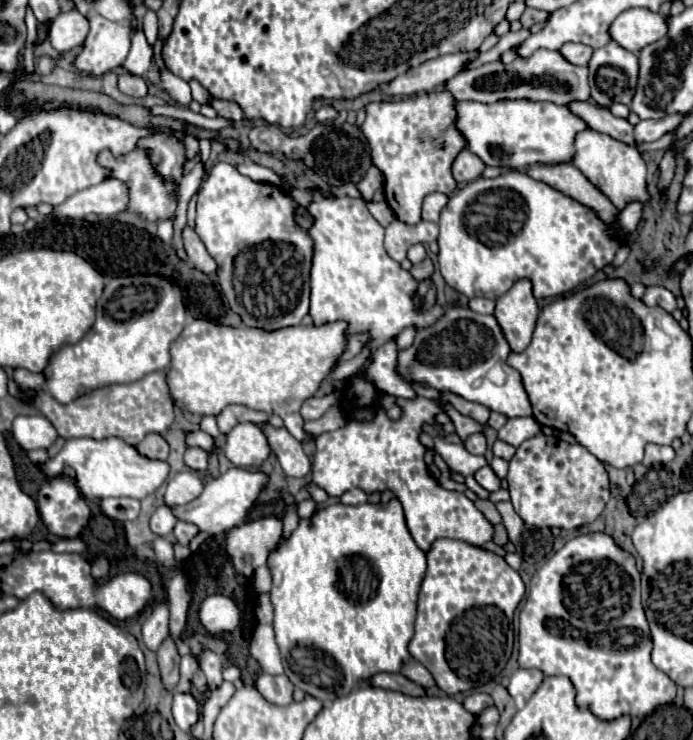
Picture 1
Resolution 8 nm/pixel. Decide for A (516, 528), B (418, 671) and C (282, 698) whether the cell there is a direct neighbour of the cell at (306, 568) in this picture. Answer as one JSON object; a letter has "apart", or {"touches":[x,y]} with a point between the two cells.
{"A":"apart","B":{"touches":[404,663]},"C":{"touches":[291,681]}}

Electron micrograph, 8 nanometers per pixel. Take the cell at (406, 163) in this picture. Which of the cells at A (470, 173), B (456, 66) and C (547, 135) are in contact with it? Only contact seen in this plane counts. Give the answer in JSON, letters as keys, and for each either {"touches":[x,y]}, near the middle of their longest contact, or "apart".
{"A":{"touches":[451,167]},"B":{"touches":[420,92]},"C":{"touches":[459,129]}}

